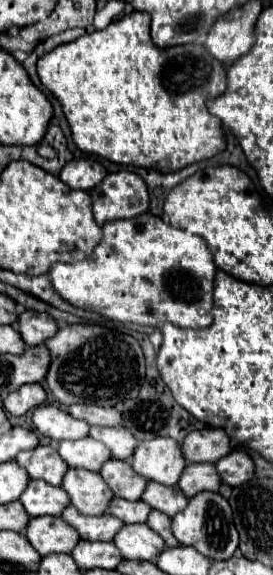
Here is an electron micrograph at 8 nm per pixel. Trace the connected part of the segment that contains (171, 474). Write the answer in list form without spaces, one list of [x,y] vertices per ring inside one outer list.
[[[169,437],[141,441],[129,463],[133,471],[147,481],[157,481],[163,485],[177,485],[179,475],[185,467],[179,443]]]

